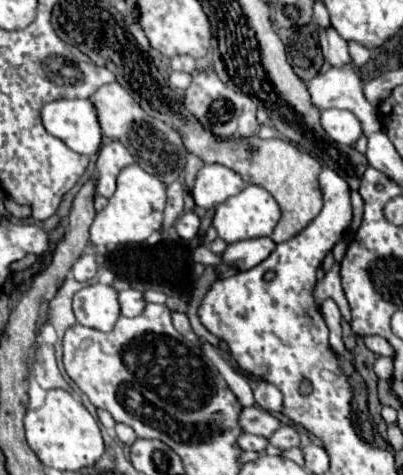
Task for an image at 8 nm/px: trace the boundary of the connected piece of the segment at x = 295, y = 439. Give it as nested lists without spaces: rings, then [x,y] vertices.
[[[281,426],[279,430],[275,430],[269,438],[269,444],[277,446],[279,450],[285,450],[285,448],[293,448],[293,446],[299,446],[299,434],[293,426]]]

